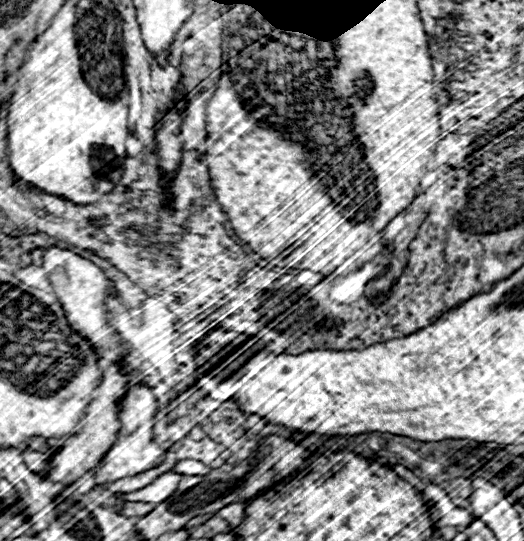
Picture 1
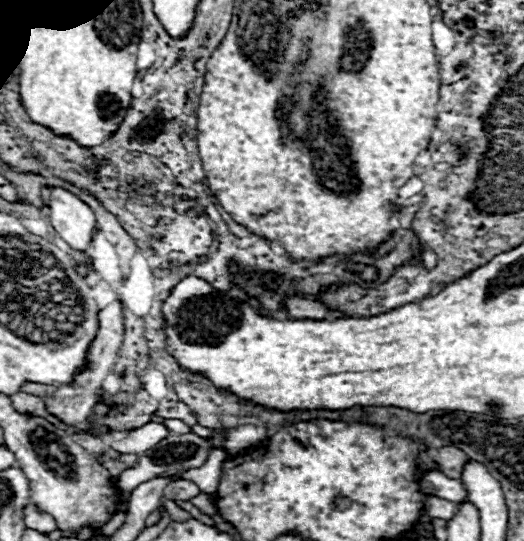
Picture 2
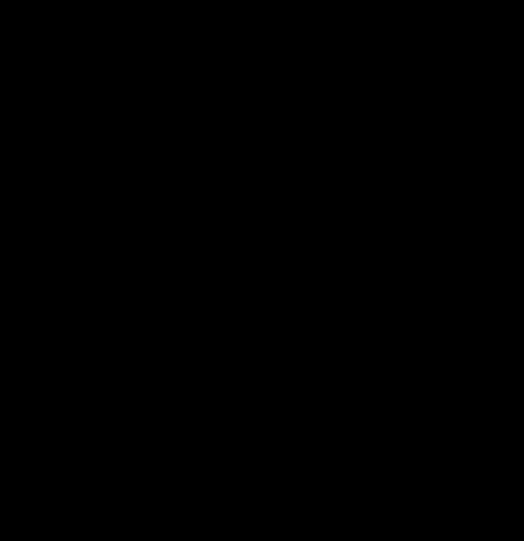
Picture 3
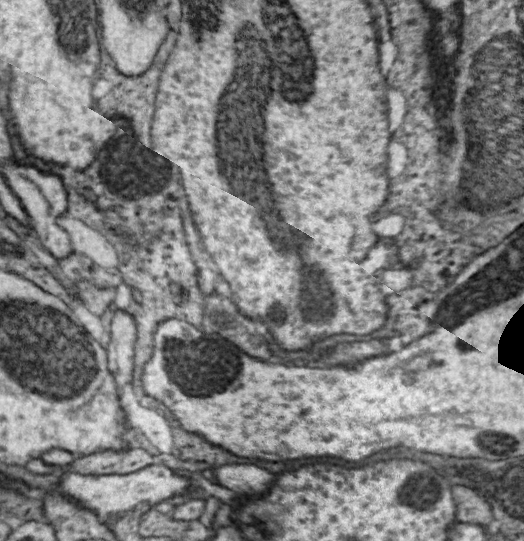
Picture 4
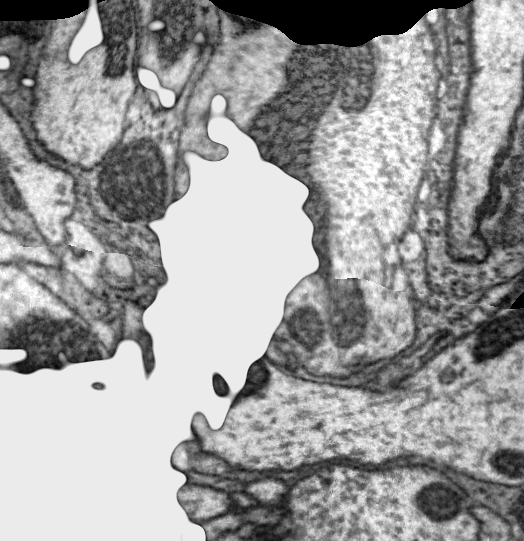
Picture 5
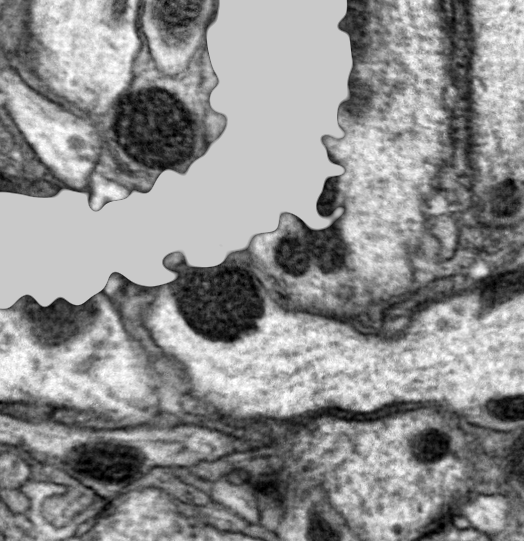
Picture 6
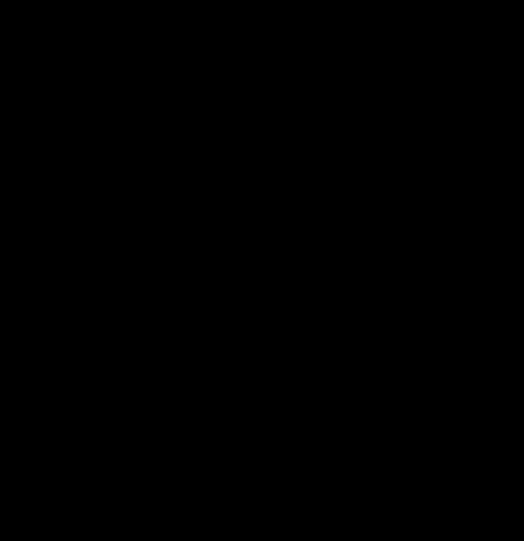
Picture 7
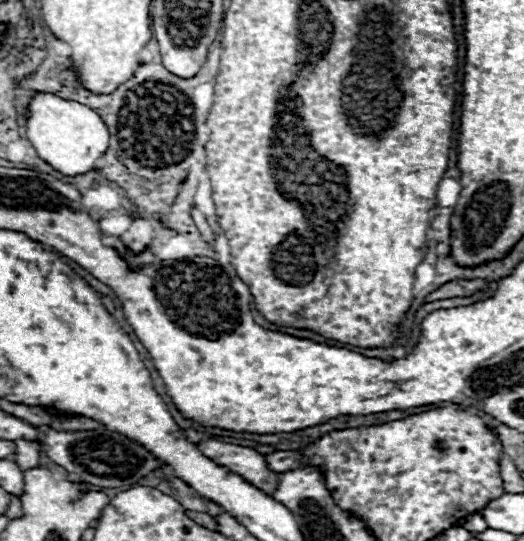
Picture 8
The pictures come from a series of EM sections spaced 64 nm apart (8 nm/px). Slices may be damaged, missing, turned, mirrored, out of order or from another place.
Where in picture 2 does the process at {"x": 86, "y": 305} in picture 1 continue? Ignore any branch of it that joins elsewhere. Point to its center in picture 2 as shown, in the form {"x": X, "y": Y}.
{"x": 73, "y": 221}

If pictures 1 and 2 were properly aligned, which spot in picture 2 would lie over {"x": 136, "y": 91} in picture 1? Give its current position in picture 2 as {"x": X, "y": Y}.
{"x": 144, "y": 49}

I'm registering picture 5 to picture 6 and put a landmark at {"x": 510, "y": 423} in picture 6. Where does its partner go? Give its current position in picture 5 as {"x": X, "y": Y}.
{"x": 523, "y": 479}

